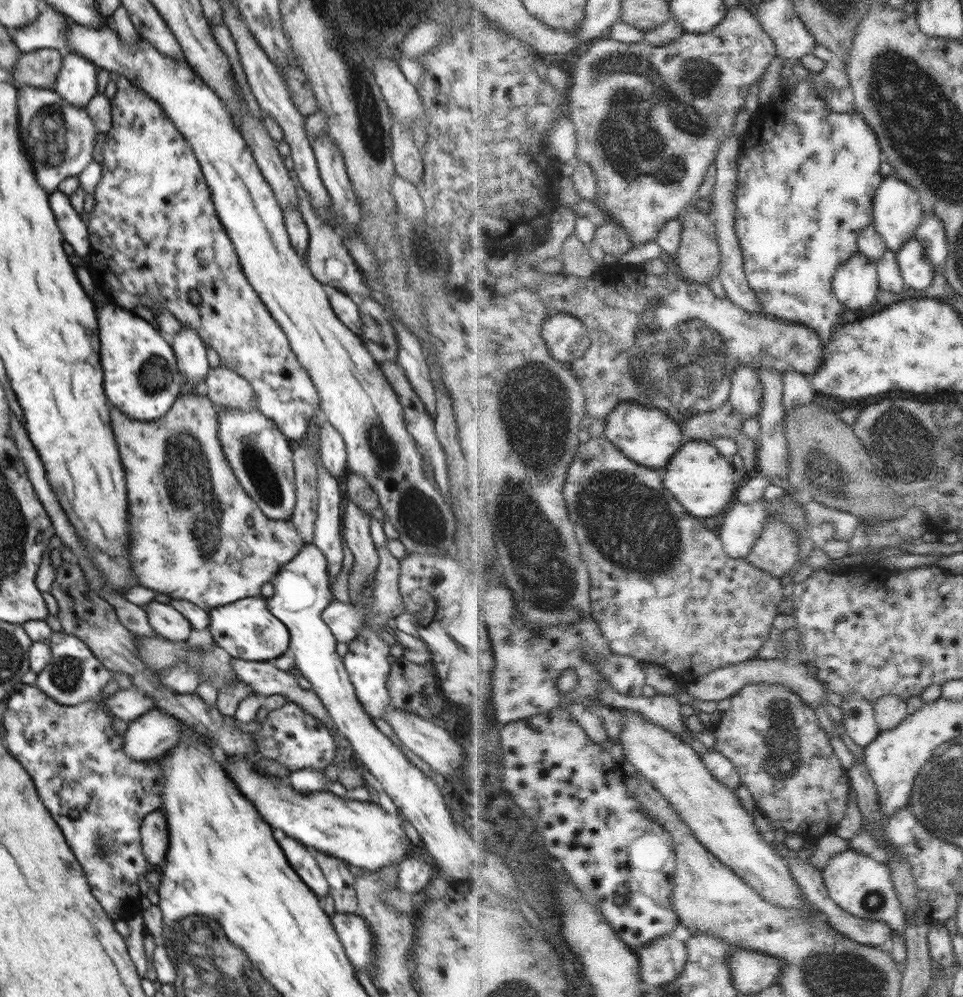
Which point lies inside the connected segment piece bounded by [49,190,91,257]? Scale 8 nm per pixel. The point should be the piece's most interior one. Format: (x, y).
(74, 231)

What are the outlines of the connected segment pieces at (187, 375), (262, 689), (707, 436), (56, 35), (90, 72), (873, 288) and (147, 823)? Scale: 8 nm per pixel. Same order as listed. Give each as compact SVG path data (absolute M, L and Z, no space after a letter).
M182 325L174 336L172 346L178 365L178 371L184 375L184 380L199 384L206 380L210 370L206 357L206 343L202 337L188 327Z
M232 657L232 673L245 685L258 690L262 697L281 694L300 706L304 712L320 719L330 734L338 734L332 718L328 716L322 700L312 689L302 689L292 674L283 672L269 661L252 662Z
M728 402L721 410L698 414L696 418L689 419L688 423L682 423L685 428L685 436L696 441L713 442L716 438L738 438L745 431L744 419Z
M43 5L39 17L32 24L24 28L10 29L9 32L12 40L23 53L42 48L54 48L65 52L66 38L68 38L66 28L70 24L74 24L70 17L66 17L52 6Z
M65 52L53 90L70 105L85 107L98 92L99 67L84 56Z
M862 252L840 265L835 276L835 292L848 309L862 310L876 304L880 289L878 263Z
M162 809L147 814L140 827L142 853L152 865L161 865L168 852L168 823Z

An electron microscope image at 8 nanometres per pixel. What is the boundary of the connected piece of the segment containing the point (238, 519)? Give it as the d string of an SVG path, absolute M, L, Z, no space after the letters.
M197 391L196 394L180 394L164 417L156 418L154 421L144 422L132 420L130 417L125 416L120 410L117 410L111 403L108 404L110 414L110 425L112 428L113 436L120 452L120 461L124 470L124 479L126 480L126 492L128 492L128 522L129 536L127 537L128 548L128 562L130 562L130 574L138 580L138 585L150 588L155 592L162 592L167 594L172 599L190 600L192 604L196 604L202 610L212 610L216 606L224 606L230 602L236 602L240 598L248 598L248 596L258 597L262 590L264 583L271 581L274 575L278 573L282 566L292 561L298 550L305 546L305 541L302 536L297 532L294 523L291 520L272 520L266 517L260 510L260 507L246 494L246 491L240 482L234 477L220 442L218 441L218 420L217 410L215 405L203 393Z

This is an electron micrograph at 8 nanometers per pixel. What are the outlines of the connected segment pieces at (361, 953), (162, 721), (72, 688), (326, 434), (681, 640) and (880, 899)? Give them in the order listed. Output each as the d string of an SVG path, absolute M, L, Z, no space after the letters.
M335 913L331 922L354 972L363 971L369 976L374 975L374 932L367 926L365 919L356 913Z
M154 707L128 723L128 728L124 734L124 751L136 761L156 759L162 757L168 750L176 748L176 744L180 744L184 740L196 740L198 744L206 744L206 746L213 748L212 741L208 737L196 733L194 727L190 727L182 719L169 713L162 713L161 709Z
M64 631L53 632L48 640L51 657L41 670L35 685L50 698L66 706L84 701L100 701L100 691L111 680L112 673L76 635Z
M322 418L319 429L319 460L328 475L337 477L347 468L347 452L342 436Z
M608 437L590 439L589 443L581 444L579 448L568 472L565 494L572 520L576 524L579 542L584 544L582 557L591 570L593 616L602 625L602 631L608 643L614 648L614 652L618 655L635 656L645 663L655 662L664 665L674 678L689 683L715 670L756 658L758 652L764 648L766 640L770 638L772 626L780 614L780 605L784 602L783 580L766 569L752 565L750 559L732 558L726 550L720 533L716 534L714 530L710 530L706 524L702 524L700 518L696 518L682 506L682 502L668 490L668 485L666 485L664 476L660 474L660 470L640 465L619 444L615 444Z
M849 848L835 854L828 866L824 869L825 878L831 896L845 910L852 912L856 917L874 921L885 921L895 929L899 935L904 936L907 926L907 911L899 898L895 888L893 870L886 862L878 862L876 858L856 849Z

